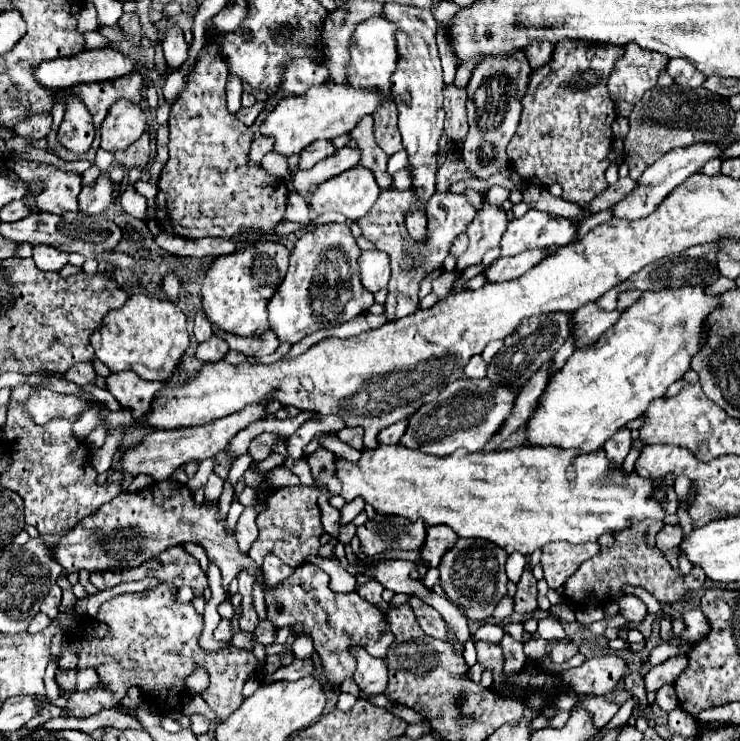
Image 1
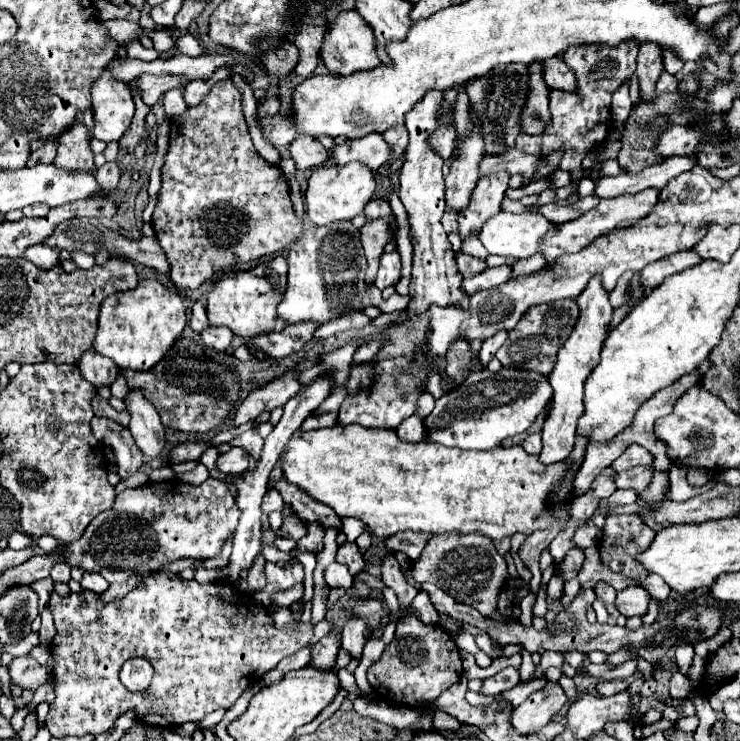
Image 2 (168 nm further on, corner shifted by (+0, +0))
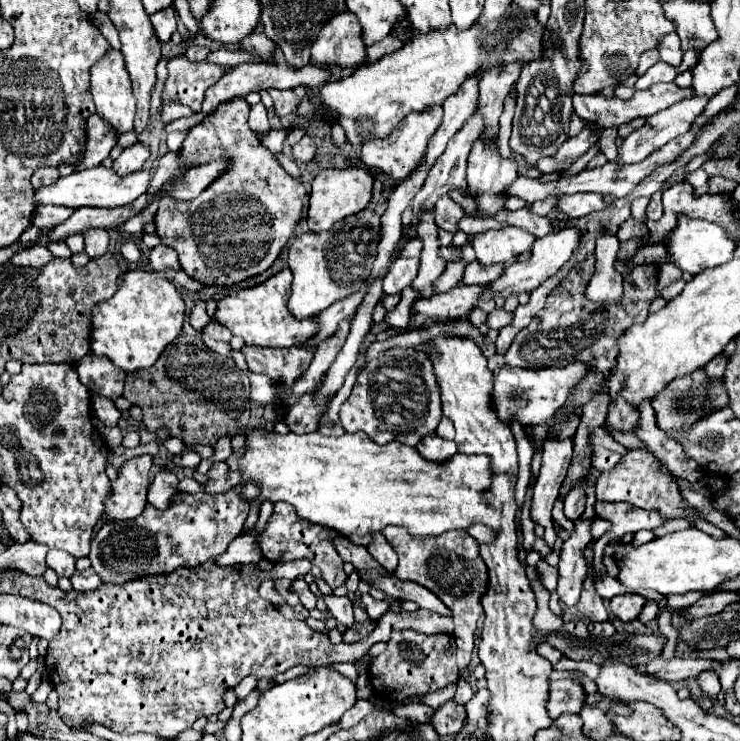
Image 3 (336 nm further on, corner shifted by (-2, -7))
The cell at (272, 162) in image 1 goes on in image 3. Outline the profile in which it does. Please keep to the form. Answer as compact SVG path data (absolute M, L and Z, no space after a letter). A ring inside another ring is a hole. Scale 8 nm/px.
M262 103L250 107L250 119L248 119L248 125L250 125L250 129L256 131L258 135L264 135L264 133L270 131L268 113L266 113L266 107L264 107Z

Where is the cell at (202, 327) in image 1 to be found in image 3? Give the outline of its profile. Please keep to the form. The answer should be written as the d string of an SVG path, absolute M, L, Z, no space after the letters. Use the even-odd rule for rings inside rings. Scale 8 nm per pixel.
M198 301L198 303L192 307L192 313L190 313L190 325L192 325L196 331L202 331L208 323L210 323L210 317L208 317L208 313L206 313L206 303L204 303L204 301Z

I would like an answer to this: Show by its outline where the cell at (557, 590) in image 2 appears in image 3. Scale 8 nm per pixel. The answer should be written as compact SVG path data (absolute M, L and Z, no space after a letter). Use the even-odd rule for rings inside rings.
M578 517L574 521L574 531L570 533L570 539L562 543L562 549L560 549L558 597L568 607L576 605L582 591L582 581L586 577L584 551L586 551L586 545L592 541L592 533L590 533L592 521L594 519Z

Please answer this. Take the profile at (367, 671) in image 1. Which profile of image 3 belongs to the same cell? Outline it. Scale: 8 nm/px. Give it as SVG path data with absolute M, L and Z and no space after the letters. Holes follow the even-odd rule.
M324 595L326 607L332 611L338 623L342 623L346 629L354 625L354 615L352 615L352 601L348 597L334 597L334 595Z

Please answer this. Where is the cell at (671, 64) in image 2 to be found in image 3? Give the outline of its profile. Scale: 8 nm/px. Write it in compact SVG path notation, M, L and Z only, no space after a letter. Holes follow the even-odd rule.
M668 33L666 37L662 37L662 41L658 43L658 51L660 51L660 59L664 63L670 63L672 67L680 65L682 47L680 47L680 37L676 33Z

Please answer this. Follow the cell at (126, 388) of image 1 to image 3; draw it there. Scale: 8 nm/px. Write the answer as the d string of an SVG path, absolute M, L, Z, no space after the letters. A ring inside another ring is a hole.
M160 467L158 473L154 475L154 481L148 487L148 501L158 509L166 509L170 497L176 491L178 491L178 477L172 471Z

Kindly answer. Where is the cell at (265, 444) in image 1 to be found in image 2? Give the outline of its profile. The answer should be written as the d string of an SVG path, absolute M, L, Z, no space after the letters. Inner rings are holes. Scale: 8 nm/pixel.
M230 448L216 460L216 466L222 474L242 474L246 470L246 464L248 464L248 454L244 448Z

